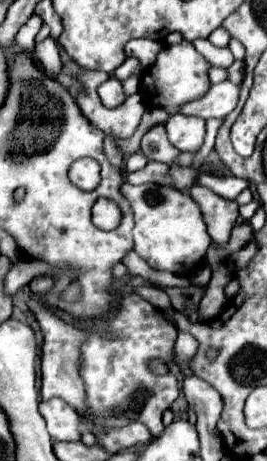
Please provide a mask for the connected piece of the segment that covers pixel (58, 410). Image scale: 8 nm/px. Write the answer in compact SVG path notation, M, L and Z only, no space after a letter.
M50 398L40 402L40 414L48 424L52 440L76 442L80 440L80 420L82 416L60 398Z

